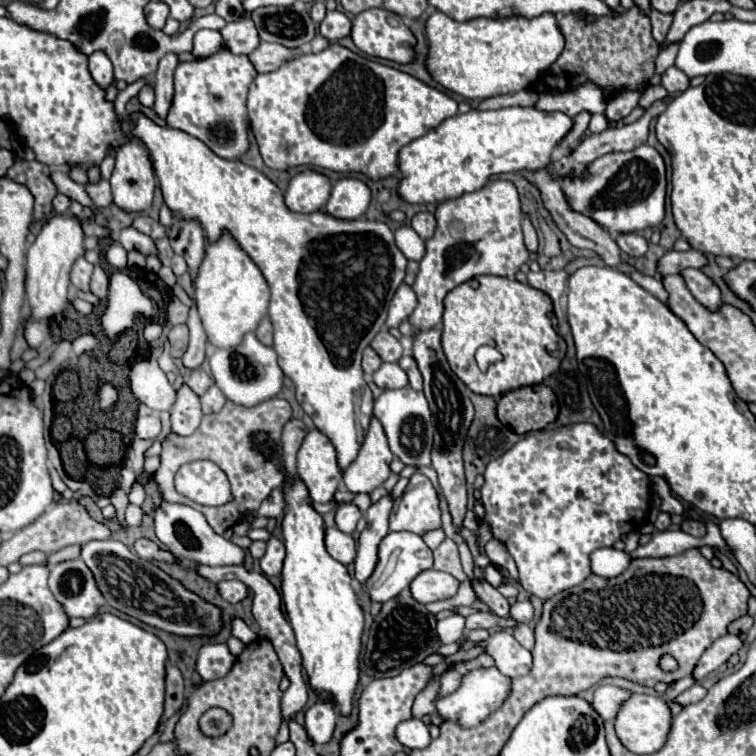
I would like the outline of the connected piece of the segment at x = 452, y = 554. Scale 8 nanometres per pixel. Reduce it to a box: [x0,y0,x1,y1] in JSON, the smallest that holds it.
[434,538,466,580]

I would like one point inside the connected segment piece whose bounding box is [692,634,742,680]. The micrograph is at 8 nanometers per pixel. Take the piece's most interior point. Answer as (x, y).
(723, 648)

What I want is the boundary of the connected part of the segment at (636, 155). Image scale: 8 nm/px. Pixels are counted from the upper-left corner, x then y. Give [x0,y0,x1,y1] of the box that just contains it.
[562,144,666,232]

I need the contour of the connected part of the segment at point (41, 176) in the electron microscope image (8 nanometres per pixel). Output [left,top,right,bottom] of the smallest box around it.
[8,160,58,222]

